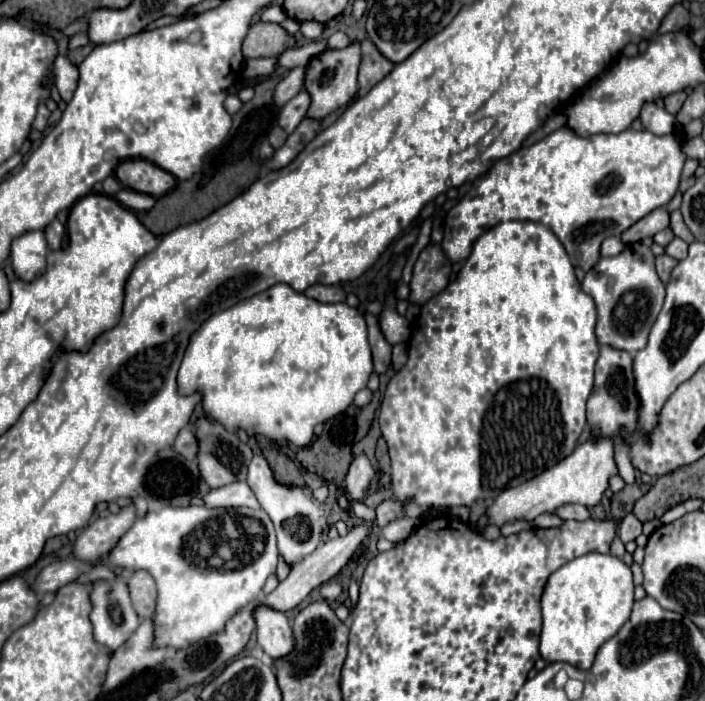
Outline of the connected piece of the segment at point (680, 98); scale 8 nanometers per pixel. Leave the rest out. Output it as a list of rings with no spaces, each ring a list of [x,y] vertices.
[[[674,92],[672,96],[666,96],[664,98],[664,108],[670,112],[670,114],[678,114],[680,106],[684,104],[686,100],[686,92]]]

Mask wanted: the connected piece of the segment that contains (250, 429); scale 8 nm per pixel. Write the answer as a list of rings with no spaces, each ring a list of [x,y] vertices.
[[[274,284],[272,288],[260,292],[252,298],[240,300],[238,304],[234,304],[218,314],[212,314],[208,320],[204,320],[204,324],[188,340],[188,348],[184,352],[184,360],[178,370],[178,392],[182,396],[190,396],[194,392],[200,392],[200,404],[202,404],[204,414],[210,416],[212,420],[224,424],[224,428],[228,428],[228,432],[238,432],[238,428],[244,428],[248,436],[260,434],[260,436],[266,436],[268,440],[278,442],[278,444],[282,444],[286,440],[298,448],[304,448],[314,438],[314,426],[342,414],[352,404],[354,394],[358,390],[366,388],[370,374],[372,374],[372,356],[370,356],[370,344],[368,344],[368,330],[366,330],[364,316],[356,308],[348,306],[346,302],[322,304],[318,300],[306,298],[302,292],[296,292],[288,284]]]

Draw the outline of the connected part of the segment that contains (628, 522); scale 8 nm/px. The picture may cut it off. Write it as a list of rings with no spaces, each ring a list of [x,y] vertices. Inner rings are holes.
[[[624,516],[618,530],[620,540],[626,544],[630,540],[636,540],[640,534],[642,534],[642,522],[636,516]]]

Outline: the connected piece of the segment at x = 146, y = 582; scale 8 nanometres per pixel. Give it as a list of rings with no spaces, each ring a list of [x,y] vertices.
[[[138,570],[128,580],[128,590],[132,596],[134,610],[140,618],[152,618],[156,608],[156,584],[146,570]]]

